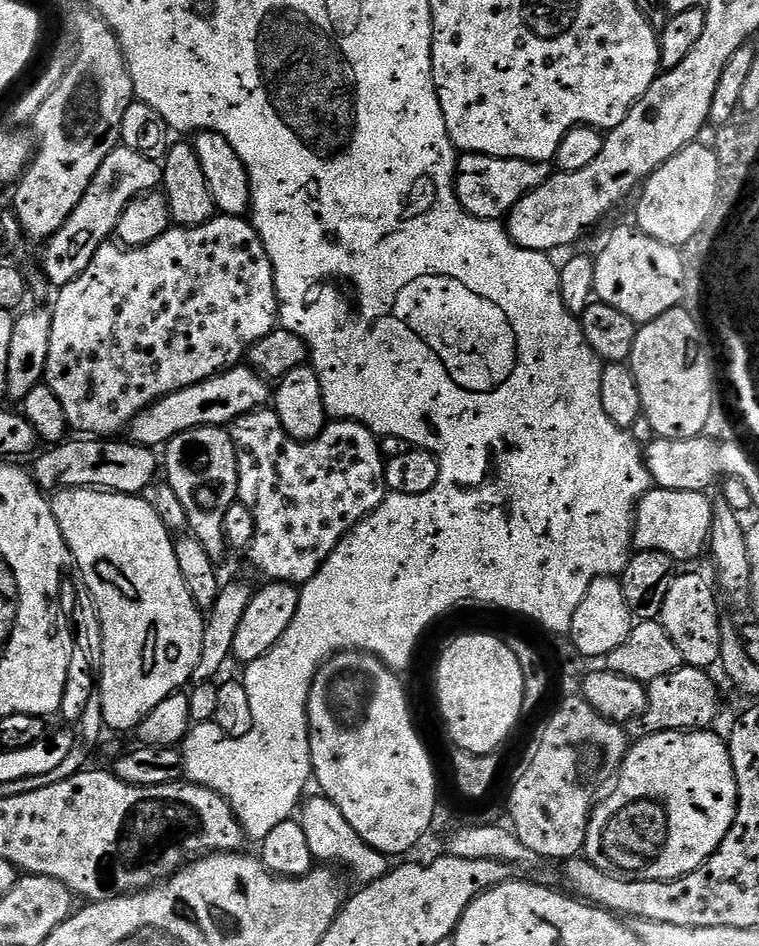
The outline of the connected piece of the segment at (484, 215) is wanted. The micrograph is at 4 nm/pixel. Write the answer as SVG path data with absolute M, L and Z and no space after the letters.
M465 152L458 160L456 193L462 206L474 218L503 221L512 208L526 198L526 194L538 190L538 186L553 174L553 165L543 160L507 160Z

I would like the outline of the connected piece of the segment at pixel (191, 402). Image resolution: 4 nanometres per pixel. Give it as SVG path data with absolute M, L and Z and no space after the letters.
M233 366L218 376L211 376L209 380L164 396L149 408L145 408L131 422L130 440L131 443L156 450L159 449L159 444L160 447L167 445L169 440L191 428L230 426L247 412L265 407L269 400L270 384L265 377L250 366Z

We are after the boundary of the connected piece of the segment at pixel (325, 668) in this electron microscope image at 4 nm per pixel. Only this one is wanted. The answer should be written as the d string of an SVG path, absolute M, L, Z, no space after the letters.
M338 652L320 665L320 673L314 678L310 698L308 699L308 737L310 738L310 754L312 755L312 774L315 783L320 783L319 791L342 810L342 818L354 826L354 830L371 848L378 850L385 857L400 856L408 852L428 832L432 819L436 816L436 798L438 799L437 765L424 745L422 737L416 733L416 724L412 721L412 712L408 709L408 692L399 675L382 663L377 656L369 652Z

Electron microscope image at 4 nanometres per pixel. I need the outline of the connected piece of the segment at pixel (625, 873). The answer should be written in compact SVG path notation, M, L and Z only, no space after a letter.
M656 730L653 736L644 736L637 744L635 741L629 747L628 753L626 753L623 762L620 764L620 771L614 780L616 789L612 793L609 791L593 807L592 816L588 819L583 855L589 862L594 866L598 866L598 870L610 874L610 878L677 880L680 876L685 876L701 868L720 849L720 843L726 838L730 826L736 821L736 801L740 799L740 795L736 789L736 775L734 774L732 759L728 753L728 745L723 739L719 740L714 733L715 731L712 730Z

